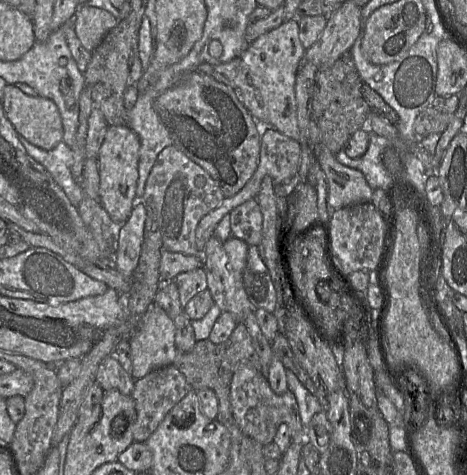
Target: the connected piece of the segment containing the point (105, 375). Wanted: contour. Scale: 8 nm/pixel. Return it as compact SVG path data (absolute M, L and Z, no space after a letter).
M115 356L106 357L99 365L95 382L107 392L118 390L123 395L131 395L135 380L125 371Z

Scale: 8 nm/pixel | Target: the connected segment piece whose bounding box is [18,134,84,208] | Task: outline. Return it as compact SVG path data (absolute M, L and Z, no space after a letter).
M18 134L20 142L25 147L28 155L40 163L53 177L54 181L62 188L73 206L79 206L84 197L84 191L78 185L71 173L73 152L64 142L59 142L51 150L43 150L31 144L25 137Z

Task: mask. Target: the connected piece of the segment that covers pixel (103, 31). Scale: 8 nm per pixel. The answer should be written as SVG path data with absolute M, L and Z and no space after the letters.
M80 5L73 17L73 29L82 46L92 52L105 35L119 23L110 12Z

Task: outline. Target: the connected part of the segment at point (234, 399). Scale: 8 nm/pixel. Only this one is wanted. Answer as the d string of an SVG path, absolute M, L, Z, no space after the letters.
M247 365L237 367L230 385L230 404L241 431L260 444L271 443L282 423L288 426L293 443L302 445L305 443L306 426L301 423L299 407L294 394L289 390L280 395L273 392L261 370Z

